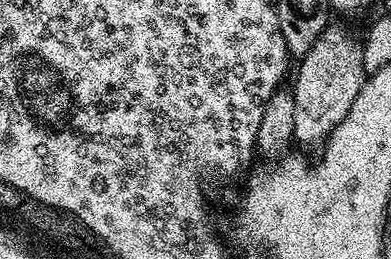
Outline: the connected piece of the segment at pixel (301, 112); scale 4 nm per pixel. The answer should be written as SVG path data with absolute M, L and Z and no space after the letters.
M329 25L313 41L313 49L298 60L299 72L295 75L293 90L295 104L293 105L294 142L308 143L318 148L326 143L331 131L346 117L357 93L361 93L363 84L367 81L368 72L363 64L363 44L354 39L343 27Z

